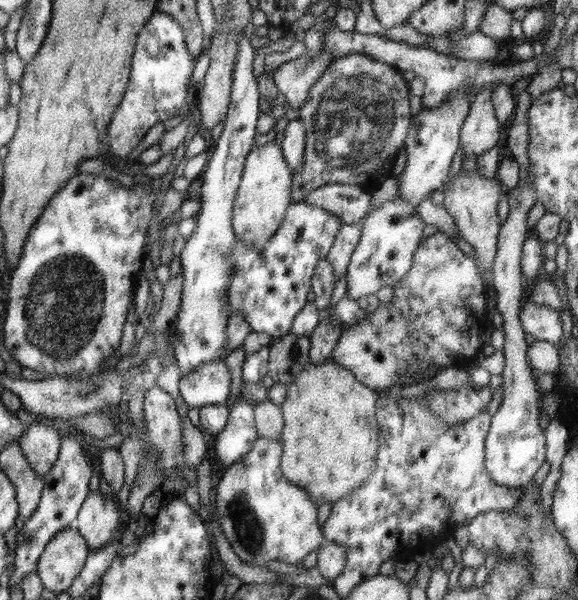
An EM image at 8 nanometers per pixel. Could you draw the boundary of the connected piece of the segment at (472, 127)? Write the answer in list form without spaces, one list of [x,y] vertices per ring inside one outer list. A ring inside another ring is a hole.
[[[492,84],[492,86],[484,88],[473,98],[470,112],[466,116],[461,128],[461,146],[464,157],[471,156],[471,154],[478,156],[483,152],[487,152],[487,150],[497,145],[499,138],[501,138],[502,124],[499,122],[497,113],[494,111],[494,103],[492,100],[495,86],[497,84]]]

